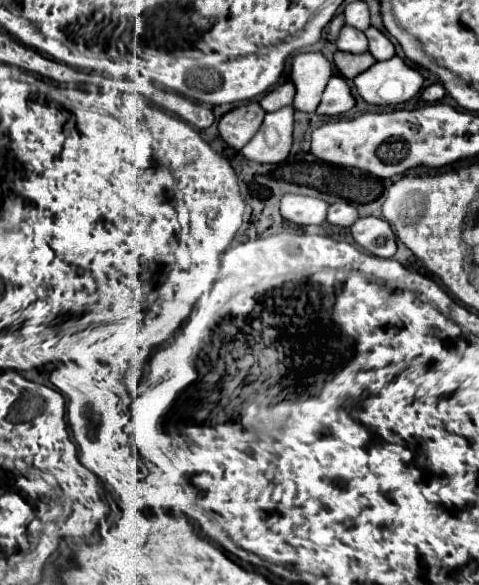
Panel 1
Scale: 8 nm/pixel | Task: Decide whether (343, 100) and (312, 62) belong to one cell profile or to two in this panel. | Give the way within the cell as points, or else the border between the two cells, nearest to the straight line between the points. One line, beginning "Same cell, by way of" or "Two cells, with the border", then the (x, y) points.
Two cells, with the border (314, 114), (315, 109), (321, 102), (321, 95), (329, 79), (334, 75)

